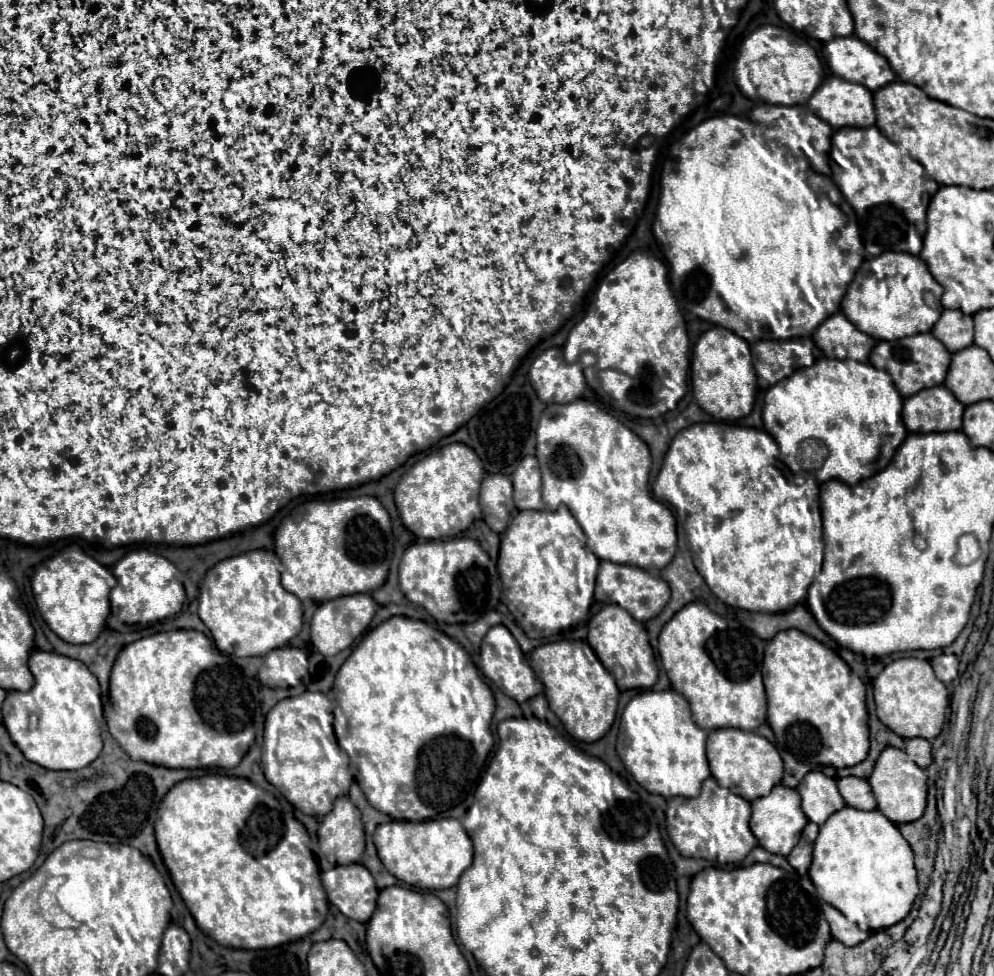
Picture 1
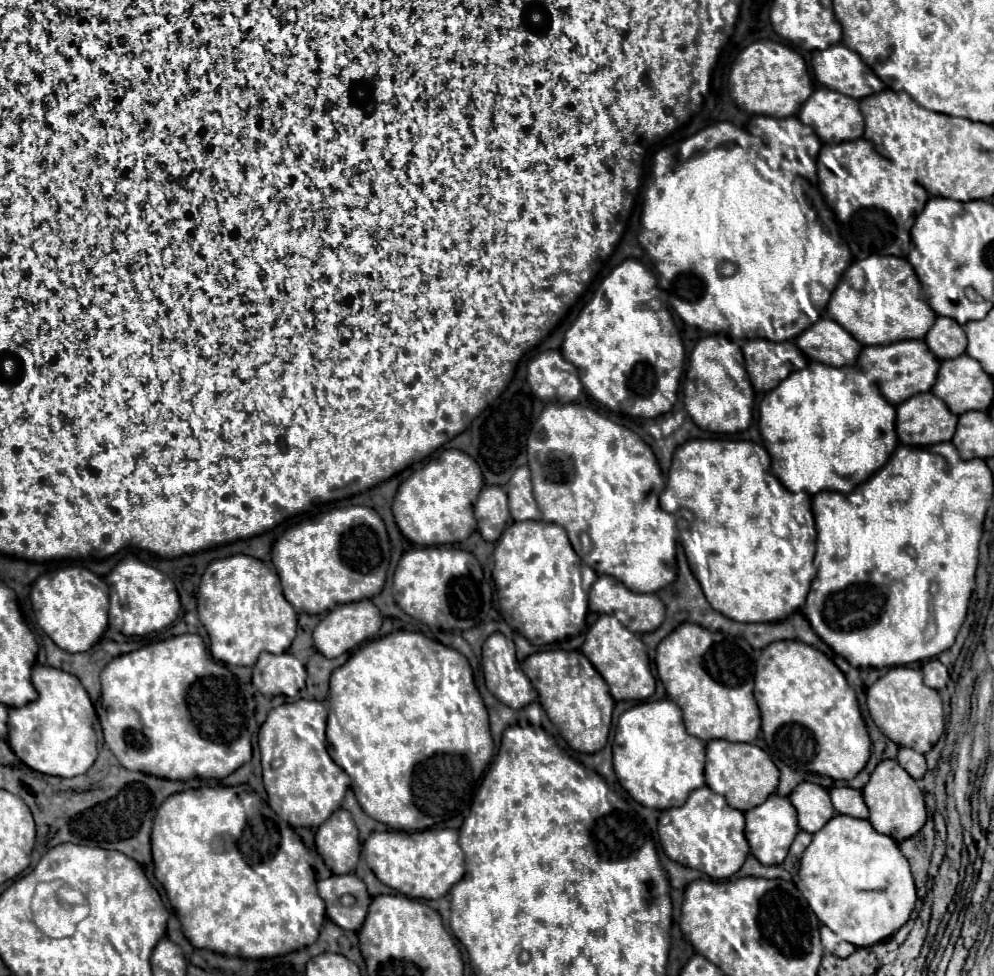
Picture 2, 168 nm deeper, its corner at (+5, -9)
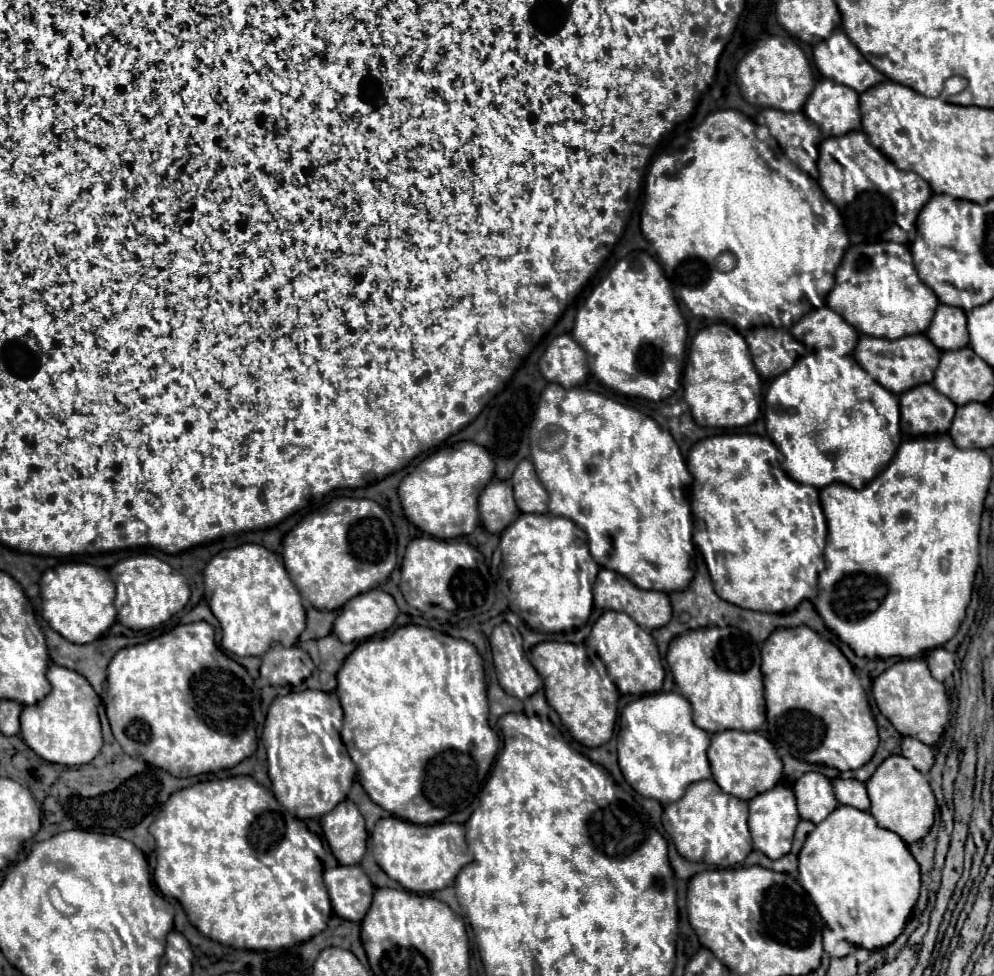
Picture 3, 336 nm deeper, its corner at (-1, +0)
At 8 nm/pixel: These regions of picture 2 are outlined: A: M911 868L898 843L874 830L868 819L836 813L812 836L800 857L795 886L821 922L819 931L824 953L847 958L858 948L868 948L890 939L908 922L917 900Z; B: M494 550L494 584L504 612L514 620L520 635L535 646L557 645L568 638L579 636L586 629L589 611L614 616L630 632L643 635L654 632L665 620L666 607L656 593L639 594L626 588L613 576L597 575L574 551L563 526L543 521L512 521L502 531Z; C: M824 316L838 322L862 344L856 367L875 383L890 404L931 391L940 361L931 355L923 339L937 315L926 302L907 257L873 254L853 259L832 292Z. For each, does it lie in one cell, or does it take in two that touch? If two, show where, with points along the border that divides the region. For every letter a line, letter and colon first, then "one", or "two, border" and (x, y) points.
A: two, border (821, 925), (825, 924), (835, 934), (857, 948)
B: two, border (598, 575), (589, 588), (589, 610)
C: two, border (922, 340), (908, 338), (895, 340), (887, 344), (873, 344), (863, 347)

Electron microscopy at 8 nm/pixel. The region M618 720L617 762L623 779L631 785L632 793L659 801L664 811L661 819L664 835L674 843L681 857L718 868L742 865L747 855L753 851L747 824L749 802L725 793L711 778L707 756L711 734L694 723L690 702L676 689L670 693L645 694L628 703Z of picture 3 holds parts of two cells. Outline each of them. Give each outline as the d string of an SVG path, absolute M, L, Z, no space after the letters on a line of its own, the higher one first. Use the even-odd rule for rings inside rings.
M676 689L670 693L657 692L640 696L639 699L631 701L624 707L618 720L617 762L623 779L632 787L630 790L632 793L657 800L664 807L684 796L686 789L692 783L711 778L711 768L707 756L711 734L696 726L690 702L682 694L676 692Z
M714 778L692 783L674 803L663 808L662 827L674 843L682 858L691 862L703 862L711 867L728 868L742 865L753 851L748 828L749 802L725 793Z

